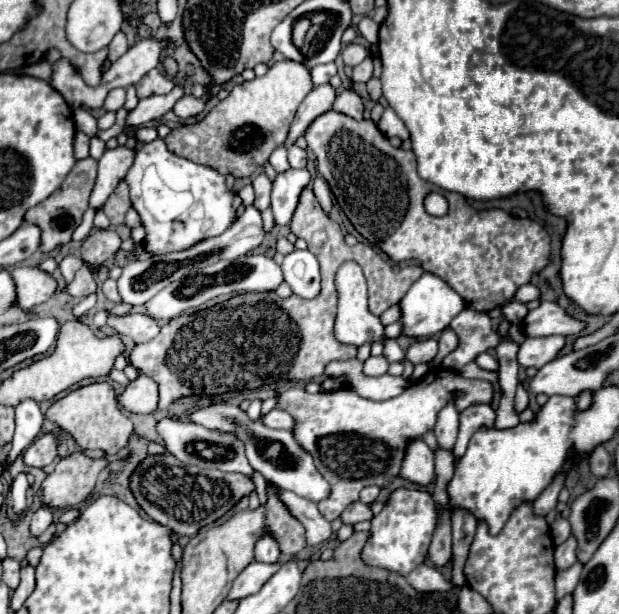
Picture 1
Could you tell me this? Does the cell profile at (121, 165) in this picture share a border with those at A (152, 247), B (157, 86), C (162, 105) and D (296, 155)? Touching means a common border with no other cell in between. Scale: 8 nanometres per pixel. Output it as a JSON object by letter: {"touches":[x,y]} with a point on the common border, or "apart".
{"A":{"touches":[132,163]},"B":"apart","C":"apart","D":"apart"}

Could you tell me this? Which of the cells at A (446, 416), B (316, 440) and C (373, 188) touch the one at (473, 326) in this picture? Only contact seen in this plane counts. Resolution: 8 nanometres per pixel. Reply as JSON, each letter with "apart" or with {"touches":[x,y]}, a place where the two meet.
{"A":"apart","B":{"touches":[450,369]},"C":{"touches":[475,310]}}

